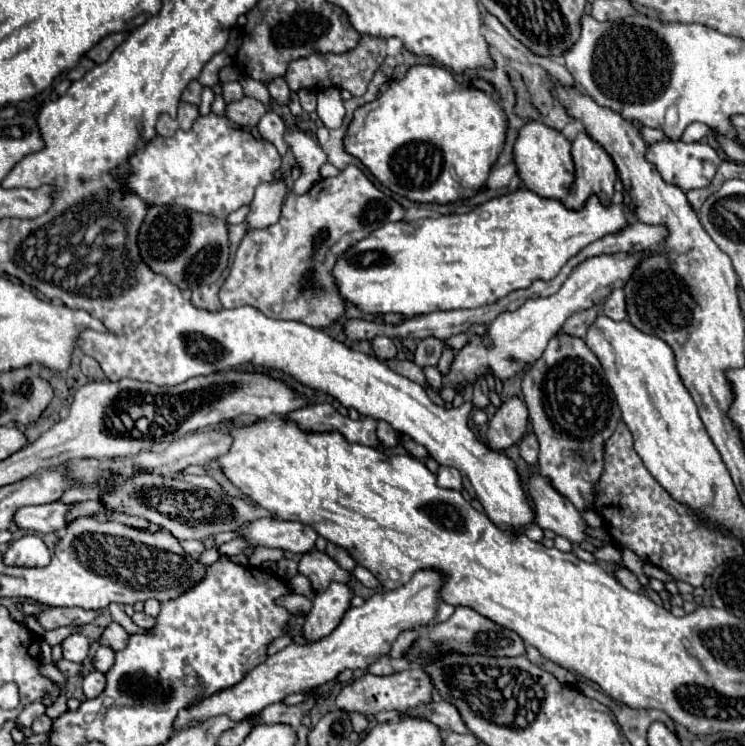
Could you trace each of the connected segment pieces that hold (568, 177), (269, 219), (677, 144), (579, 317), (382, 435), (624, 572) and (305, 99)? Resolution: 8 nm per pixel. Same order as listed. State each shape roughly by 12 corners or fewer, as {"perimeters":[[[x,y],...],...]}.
{"perimeters":[[[540,121],[514,143],[526,189],[564,199],[574,181],[570,141]],[[280,179],[256,189],[248,229],[280,219],[286,185]],[[650,143],[648,161],[682,191],[708,187],[720,157],[708,143]],[[598,305],[574,313],[560,333],[584,337],[598,315]],[[378,421],[376,437],[384,447],[398,443],[396,431],[386,423]],[[626,567],[616,571],[616,577],[626,589],[640,591],[642,585]],[[298,91],[306,113],[316,109],[316,97],[310,91]]]}

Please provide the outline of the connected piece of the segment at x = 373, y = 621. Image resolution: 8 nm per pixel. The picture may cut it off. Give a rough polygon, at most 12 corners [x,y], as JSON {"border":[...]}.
{"border":[[442,581],[350,607],[330,635],[292,643],[238,685],[182,709],[176,727],[242,721],[344,669],[366,669],[400,631],[434,621]]}

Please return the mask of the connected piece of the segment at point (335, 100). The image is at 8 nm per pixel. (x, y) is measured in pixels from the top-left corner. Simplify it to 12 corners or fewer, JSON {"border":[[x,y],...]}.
{"border":[[336,87],[318,93],[318,117],[338,129],[344,103]]}

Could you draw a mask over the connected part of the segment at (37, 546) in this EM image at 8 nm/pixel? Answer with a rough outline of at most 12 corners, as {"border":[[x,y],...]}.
{"border":[[36,535],[8,545],[6,565],[44,567],[50,549]]}

